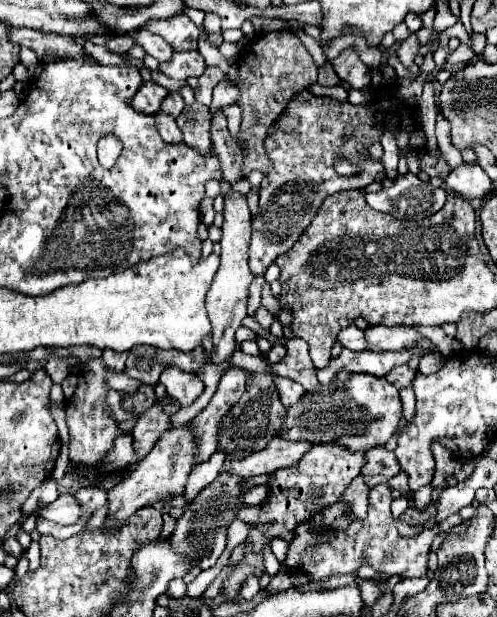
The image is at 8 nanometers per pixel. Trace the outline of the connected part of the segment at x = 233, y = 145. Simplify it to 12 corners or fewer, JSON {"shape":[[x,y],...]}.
{"shape":[[222,109],[212,113],[212,149],[222,181],[244,179],[240,145]]}

